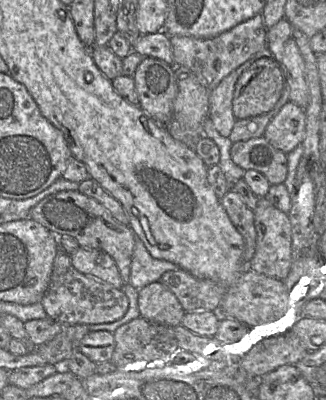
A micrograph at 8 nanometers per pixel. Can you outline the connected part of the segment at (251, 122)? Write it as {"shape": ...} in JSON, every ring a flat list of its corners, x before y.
{"shape":[[285,81,282,95,274,108,268,113,247,119,236,119,229,139,232,143,247,141,264,136,267,125,280,112,289,97,290,88]]}

